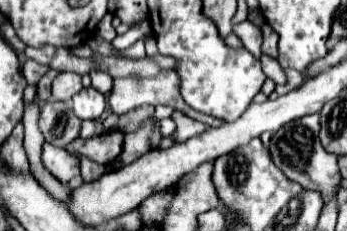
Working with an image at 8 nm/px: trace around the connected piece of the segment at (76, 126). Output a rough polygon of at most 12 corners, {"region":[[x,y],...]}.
{"region":[[71,101],[41,107],[47,143],[65,147],[79,135]]}

